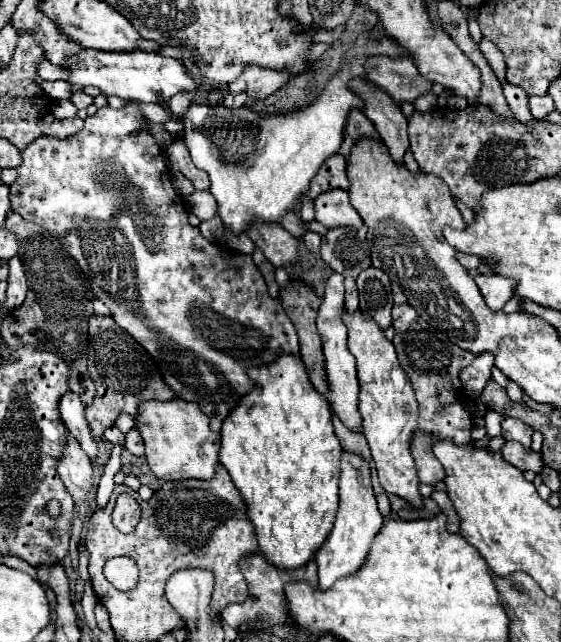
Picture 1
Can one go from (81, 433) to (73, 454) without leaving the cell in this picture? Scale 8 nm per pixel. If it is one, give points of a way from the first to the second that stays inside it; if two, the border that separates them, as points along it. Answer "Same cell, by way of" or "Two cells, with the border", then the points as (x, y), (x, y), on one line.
Two cells, with the border (67, 432), (73, 435), (73, 438), (77, 440), (81, 448), (89, 455), (89, 458), (94, 460)

